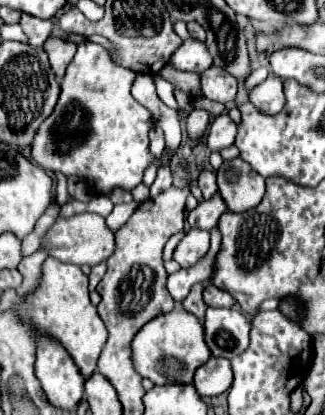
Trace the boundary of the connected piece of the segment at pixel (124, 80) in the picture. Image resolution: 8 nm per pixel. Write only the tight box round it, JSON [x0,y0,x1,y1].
[32,39,154,194]

